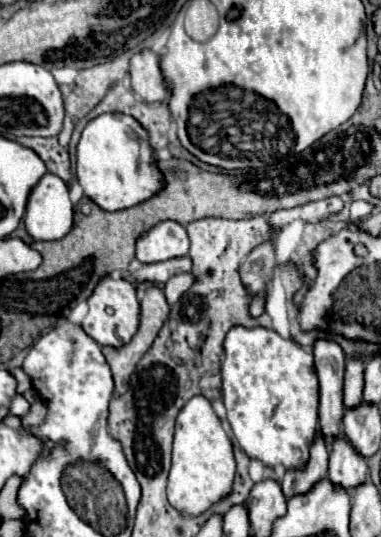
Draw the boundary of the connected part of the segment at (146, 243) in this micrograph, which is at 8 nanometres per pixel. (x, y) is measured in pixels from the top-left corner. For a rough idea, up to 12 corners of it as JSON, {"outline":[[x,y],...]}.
{"outline":[[165,220],[137,238],[137,260],[189,254],[179,222]]}

